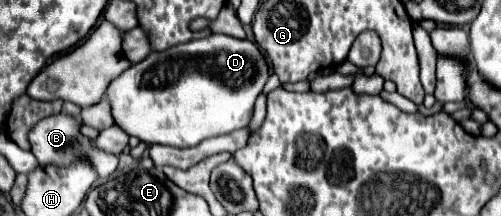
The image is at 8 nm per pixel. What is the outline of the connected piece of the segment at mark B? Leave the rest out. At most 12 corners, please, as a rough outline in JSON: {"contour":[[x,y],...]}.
{"contour":[[68,114],[40,120],[30,132],[30,152],[40,164],[70,164],[86,156],[106,180],[116,156],[80,136]]}

